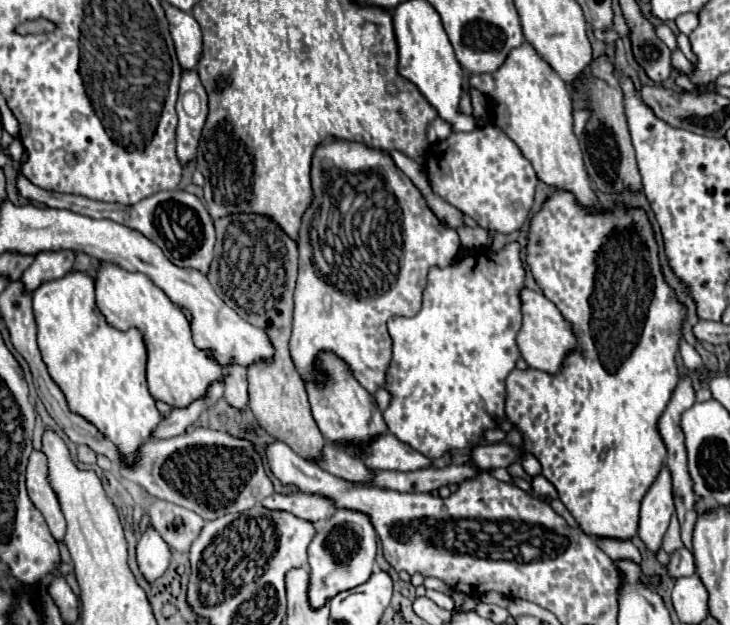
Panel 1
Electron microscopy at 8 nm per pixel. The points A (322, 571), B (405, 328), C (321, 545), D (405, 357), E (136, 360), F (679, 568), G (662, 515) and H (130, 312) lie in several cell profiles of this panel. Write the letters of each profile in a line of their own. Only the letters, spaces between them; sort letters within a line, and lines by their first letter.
A C
B D
E
F
G
H

